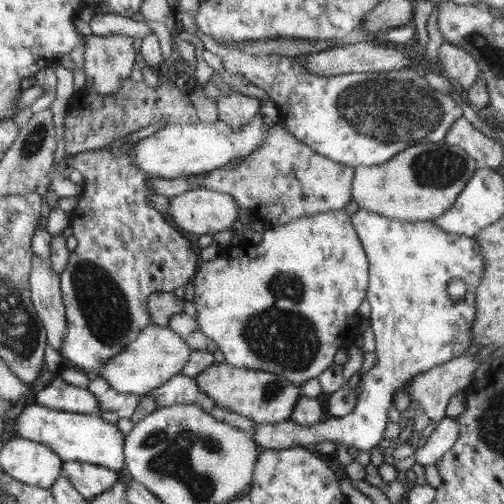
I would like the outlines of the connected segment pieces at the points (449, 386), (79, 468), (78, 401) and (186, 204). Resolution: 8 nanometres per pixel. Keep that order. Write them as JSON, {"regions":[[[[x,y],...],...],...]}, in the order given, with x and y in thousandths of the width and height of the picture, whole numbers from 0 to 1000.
{"regions":[[[[913,706],[849,738],[817,746],[808,776],[815,794],[831,798],[835,817],[871,839],[885,825],[883,813],[893,802],[893,790],[909,774],[923,776],[950,726],[952,718],[942,706]]],[[[135,913],[123,917],[119,940],[131,942],[139,950],[139,958],[173,992],[183,992],[183,988],[198,984],[202,976],[218,972],[226,960],[232,960],[238,937],[194,925],[192,921]]],[[[105,744],[99,760],[75,776],[63,794],[77,804],[123,817],[187,823],[198,813],[194,788],[171,770],[155,770]]],[[[413,373],[373,377],[353,389],[337,389],[335,417],[329,423],[341,444],[383,472],[391,466],[425,466],[429,460],[444,460],[444,456],[474,448],[472,425],[476,425],[476,407],[460,387]]]]}

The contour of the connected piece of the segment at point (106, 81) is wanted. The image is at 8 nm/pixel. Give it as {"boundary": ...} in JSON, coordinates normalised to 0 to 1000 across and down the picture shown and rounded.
{"boundary":[[[218,67],[218,71],[169,71],[167,139],[171,167],[167,179],[175,185],[190,183],[200,190],[220,190],[236,183],[246,159],[258,157],[262,135],[270,131],[270,99],[262,75],[246,67]]]}

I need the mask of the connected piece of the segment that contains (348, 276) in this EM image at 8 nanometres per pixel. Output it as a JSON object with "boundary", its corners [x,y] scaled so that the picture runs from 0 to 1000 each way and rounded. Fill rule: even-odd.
{"boundary":[[[685,415],[641,421],[629,427],[595,431],[577,437],[571,444],[552,448],[530,448],[522,460],[522,472],[510,486],[484,486],[478,498],[470,498],[452,512],[431,508],[417,518],[397,516],[391,540],[379,554],[389,573],[385,605],[391,613],[395,651],[403,663],[417,669],[433,687],[437,698],[444,700],[448,722],[468,730],[496,730],[514,736],[532,736],[556,744],[571,756],[601,766],[615,750],[635,746],[639,738],[661,726],[667,698],[675,690],[688,688],[710,667],[716,667],[716,645],[720,631],[712,625],[714,605],[726,593],[732,575],[732,524],[718,482],[698,446],[694,427]]]}

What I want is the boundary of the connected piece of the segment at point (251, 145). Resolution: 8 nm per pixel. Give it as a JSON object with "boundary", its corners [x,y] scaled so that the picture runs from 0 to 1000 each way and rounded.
{"boundary":[[[518,224],[500,232],[500,238],[476,256],[456,252],[437,236],[425,244],[393,238],[381,246],[331,246],[321,258],[266,284],[258,304],[266,308],[262,319],[274,327],[274,335],[306,351],[373,351],[442,333],[468,313],[488,313],[528,278],[536,254]]]}

